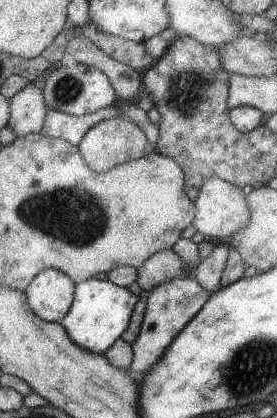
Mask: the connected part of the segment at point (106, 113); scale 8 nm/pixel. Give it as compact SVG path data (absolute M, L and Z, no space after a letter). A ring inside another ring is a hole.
M112 105L83 116L73 116L58 110L48 109L40 133L46 137L63 139L69 144L78 145L101 120L115 118L115 116L122 114L121 110L117 110Z

